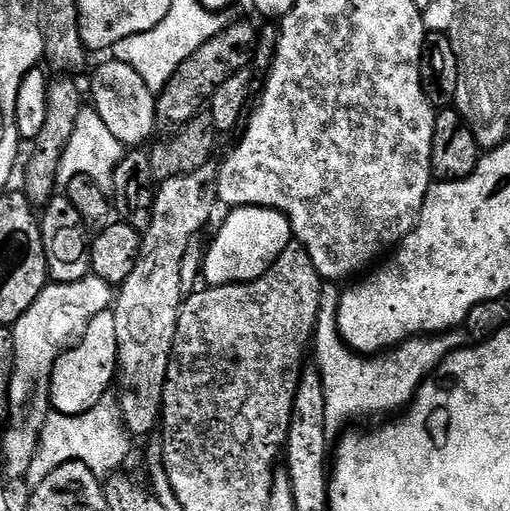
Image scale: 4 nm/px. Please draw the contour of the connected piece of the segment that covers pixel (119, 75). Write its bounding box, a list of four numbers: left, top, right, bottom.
[90,61,159,149]

